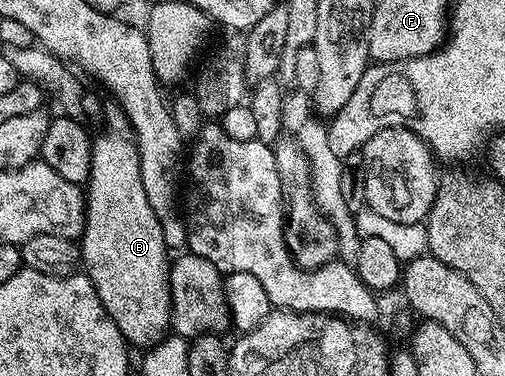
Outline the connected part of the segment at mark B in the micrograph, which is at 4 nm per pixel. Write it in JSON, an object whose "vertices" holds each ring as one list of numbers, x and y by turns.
{"vertices":[[111,106,104,112,104,132,95,133,92,142,92,165,86,185,86,203,84,206,84,234,78,241,83,267,91,280,102,306,118,326,129,345,137,344,140,350,147,350,169,335,172,323,172,295,168,270,170,250,164,244,162,226,158,214,146,198,142,182,142,170,136,145,136,133,128,121,123,108]]}

